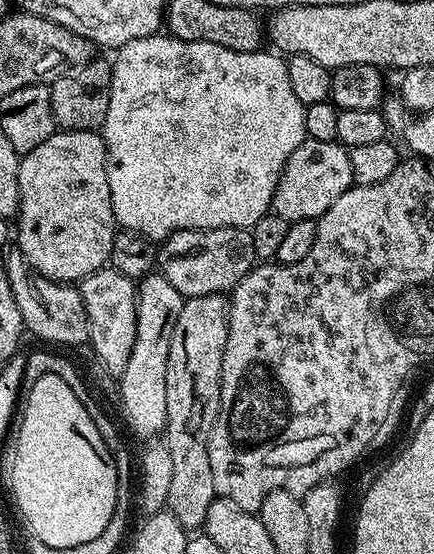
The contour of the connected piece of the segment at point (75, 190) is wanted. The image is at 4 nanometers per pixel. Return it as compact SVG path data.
M55 131L48 142L40 142L36 150L25 153L18 161L20 206L17 251L24 254L26 263L39 276L63 282L81 282L85 276L103 267L110 259L116 225L112 210L112 194L108 190L106 143L97 131Z

